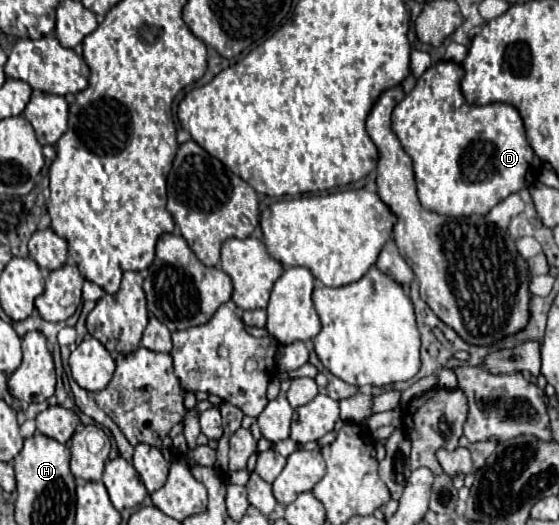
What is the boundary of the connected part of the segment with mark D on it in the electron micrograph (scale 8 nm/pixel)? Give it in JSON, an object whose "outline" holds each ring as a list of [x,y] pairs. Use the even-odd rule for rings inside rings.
{"outline":[[[453,61],[435,63],[419,77],[413,91],[393,111],[393,131],[407,155],[413,159],[421,205],[449,217],[489,213],[493,205],[503,201],[507,195],[527,187],[537,177],[541,167],[541,161],[527,143],[525,125],[517,109],[505,103],[469,105],[461,93],[461,65]]]}

